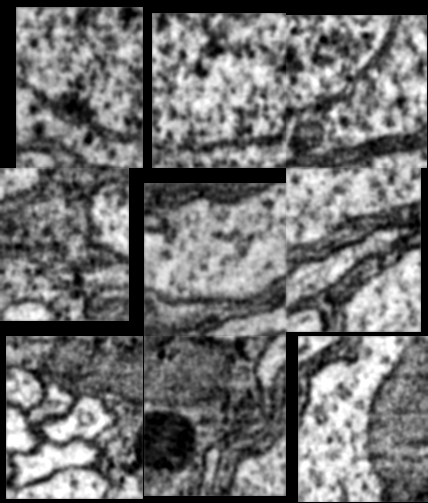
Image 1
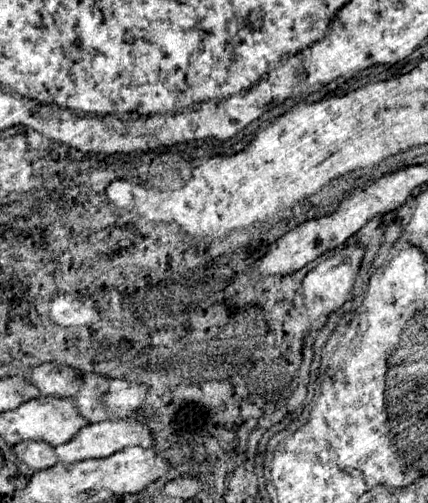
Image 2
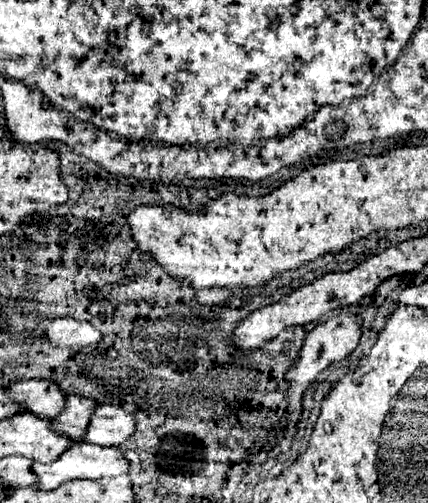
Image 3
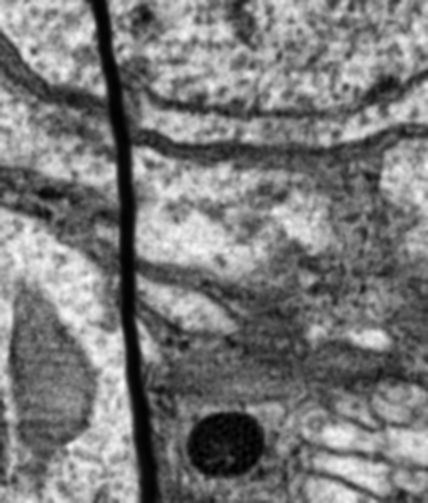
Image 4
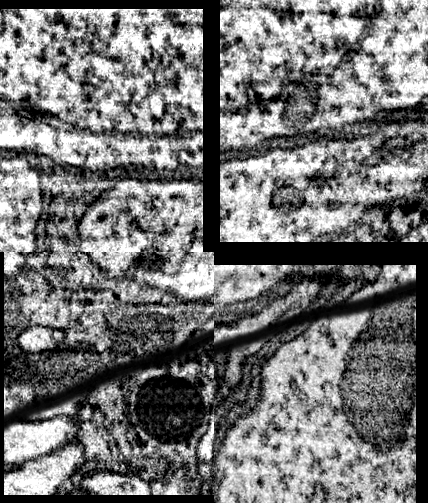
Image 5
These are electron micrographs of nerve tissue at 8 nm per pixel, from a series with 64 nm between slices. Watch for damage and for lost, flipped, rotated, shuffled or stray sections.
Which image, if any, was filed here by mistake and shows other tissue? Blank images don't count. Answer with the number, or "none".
none

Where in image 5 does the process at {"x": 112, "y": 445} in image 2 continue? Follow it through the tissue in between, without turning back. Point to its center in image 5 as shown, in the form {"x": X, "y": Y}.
{"x": 17, "y": 443}

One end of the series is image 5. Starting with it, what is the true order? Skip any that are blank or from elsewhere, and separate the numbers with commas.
5, 4, 1, 3, 2

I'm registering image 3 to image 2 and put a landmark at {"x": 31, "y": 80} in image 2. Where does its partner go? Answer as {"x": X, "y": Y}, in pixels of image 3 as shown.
{"x": 70, "y": 97}

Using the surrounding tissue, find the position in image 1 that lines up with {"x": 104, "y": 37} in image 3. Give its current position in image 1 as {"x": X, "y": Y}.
{"x": 96, "y": 37}

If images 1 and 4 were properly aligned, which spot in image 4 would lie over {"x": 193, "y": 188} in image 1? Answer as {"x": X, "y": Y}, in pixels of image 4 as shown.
{"x": 234, "y": 154}

